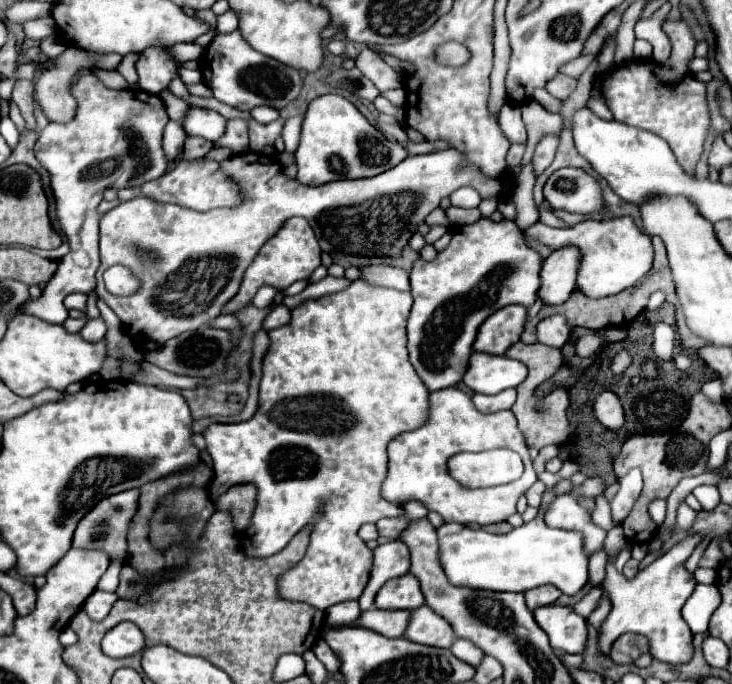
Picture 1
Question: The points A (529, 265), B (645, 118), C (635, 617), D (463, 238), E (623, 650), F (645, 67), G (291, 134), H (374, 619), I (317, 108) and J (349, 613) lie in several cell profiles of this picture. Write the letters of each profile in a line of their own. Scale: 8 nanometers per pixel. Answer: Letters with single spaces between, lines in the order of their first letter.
A D
B F
C
E
G
H
I
J

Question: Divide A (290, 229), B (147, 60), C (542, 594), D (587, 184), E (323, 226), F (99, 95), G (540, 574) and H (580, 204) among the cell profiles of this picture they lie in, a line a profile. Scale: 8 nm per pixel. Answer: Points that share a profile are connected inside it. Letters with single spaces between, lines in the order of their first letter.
A
B
C
D H
E
F
G

